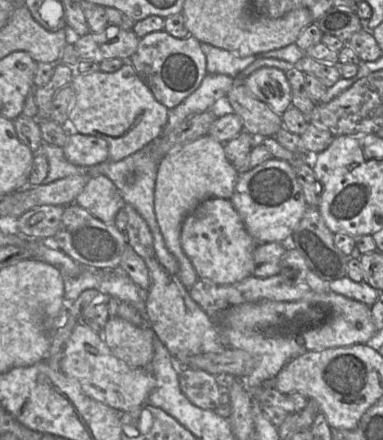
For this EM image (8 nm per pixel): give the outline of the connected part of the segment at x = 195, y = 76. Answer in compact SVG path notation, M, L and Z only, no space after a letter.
M164 30L151 32L139 39L138 47L128 61L155 99L169 110L192 94L207 74L206 57L200 42L190 34L178 39Z

